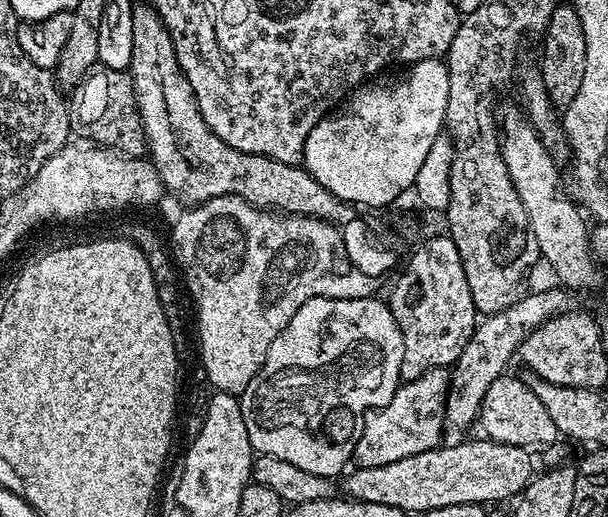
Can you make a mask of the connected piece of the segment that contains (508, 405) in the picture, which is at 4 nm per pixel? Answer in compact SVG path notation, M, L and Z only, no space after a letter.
M503 373L494 381L483 397L480 424L487 436L498 443L534 449L537 443L553 444L558 430L544 405L544 401L526 383L525 378L513 379L510 373Z

